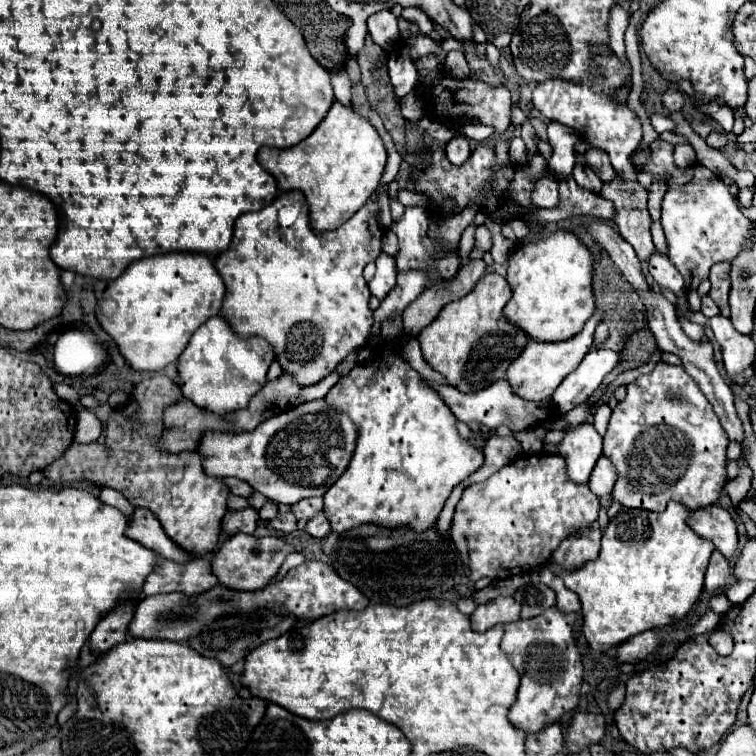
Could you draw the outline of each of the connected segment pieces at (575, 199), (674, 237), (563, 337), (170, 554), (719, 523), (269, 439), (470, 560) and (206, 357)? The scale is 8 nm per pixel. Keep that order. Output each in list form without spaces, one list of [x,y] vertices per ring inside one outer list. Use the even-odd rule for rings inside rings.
[[[567,177],[559,183],[559,203],[553,209],[537,211],[537,221],[553,223],[573,215],[593,215],[593,217],[611,221],[613,203],[599,197],[593,191],[587,191],[575,183],[573,177]]]
[[[657,139],[651,145],[649,165],[636,167],[641,172],[653,173],[653,177],[665,177],[667,193],[663,199],[661,223],[667,237],[667,257],[677,265],[685,279],[687,291],[697,289],[701,281],[709,277],[713,265],[721,261],[733,261],[745,237],[753,239],[753,225],[741,213],[737,201],[731,197],[727,185],[707,167],[687,167],[679,169],[673,165],[673,145]],[[659,161],[659,163],[655,163]]]
[[[555,231],[551,237],[547,237],[543,241],[529,243],[527,247],[517,249],[509,257],[509,261],[507,261],[507,281],[513,289],[513,297],[505,305],[503,315],[505,315],[505,319],[509,319],[509,323],[515,323],[521,331],[525,331],[525,335],[533,341],[543,341],[543,343],[567,341],[583,329],[585,321],[595,311],[591,277],[593,277],[593,257],[591,257],[589,249],[573,233]]]
[[[135,507],[133,517],[129,519],[129,527],[125,531],[125,535],[141,545],[145,545],[147,549],[155,551],[157,555],[161,555],[163,559],[171,559],[171,561],[189,561],[193,559],[189,553],[179,551],[179,547],[165,535],[163,527],[159,525],[159,519],[143,507]]]
[[[719,505],[701,507],[699,511],[691,511],[687,525],[697,535],[709,539],[727,559],[733,557],[737,549],[737,529],[729,511]]]
[[[325,399],[301,403],[265,419],[253,431],[205,431],[197,453],[209,477],[237,477],[275,503],[293,505],[307,497],[323,497],[345,473],[355,451],[359,429]]]
[[[541,453],[541,455],[523,455],[481,483],[467,485],[461,501],[455,507],[455,517],[451,525],[451,539],[457,545],[457,551],[463,557],[463,563],[469,567],[469,579],[477,581],[481,577],[489,579],[507,579],[525,569],[549,563],[553,551],[559,543],[581,529],[589,529],[597,521],[599,497],[589,491],[587,485],[573,483],[565,471],[565,459],[559,453]]]
[[[221,315],[209,319],[207,323],[201,325],[201,329],[197,329],[193,333],[193,337],[189,339],[187,349],[181,353],[179,361],[177,361],[177,373],[179,373],[179,387],[185,399],[193,401],[197,407],[209,409],[213,413],[225,415],[231,411],[239,411],[245,409],[249,399],[265,385],[265,377],[267,377],[267,367],[273,363],[273,349],[267,347],[267,343],[263,343],[261,337],[253,337],[253,339],[239,339],[237,335],[233,335],[233,329],[229,327],[229,323],[225,323],[225,319],[221,319]]]

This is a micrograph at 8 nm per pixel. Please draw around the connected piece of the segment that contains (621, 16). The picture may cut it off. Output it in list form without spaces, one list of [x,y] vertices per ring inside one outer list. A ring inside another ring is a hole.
[[[615,5],[611,9],[611,19],[609,19],[609,47],[617,53],[617,57],[625,57],[625,31],[629,25],[629,11],[623,5]]]

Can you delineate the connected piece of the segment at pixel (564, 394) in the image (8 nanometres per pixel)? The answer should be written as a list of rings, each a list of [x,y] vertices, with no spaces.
[[[591,349],[581,365],[567,375],[551,395],[557,411],[569,413],[573,407],[587,401],[587,397],[601,385],[603,377],[619,363],[619,353],[609,349]]]

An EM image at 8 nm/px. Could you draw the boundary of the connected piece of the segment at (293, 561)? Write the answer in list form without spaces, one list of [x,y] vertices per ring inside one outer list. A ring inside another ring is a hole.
[[[294,552],[290,554],[284,563],[282,564],[278,574],[276,575],[274,581],[282,580],[288,571],[292,568],[295,568],[305,562],[305,557],[301,552]]]

